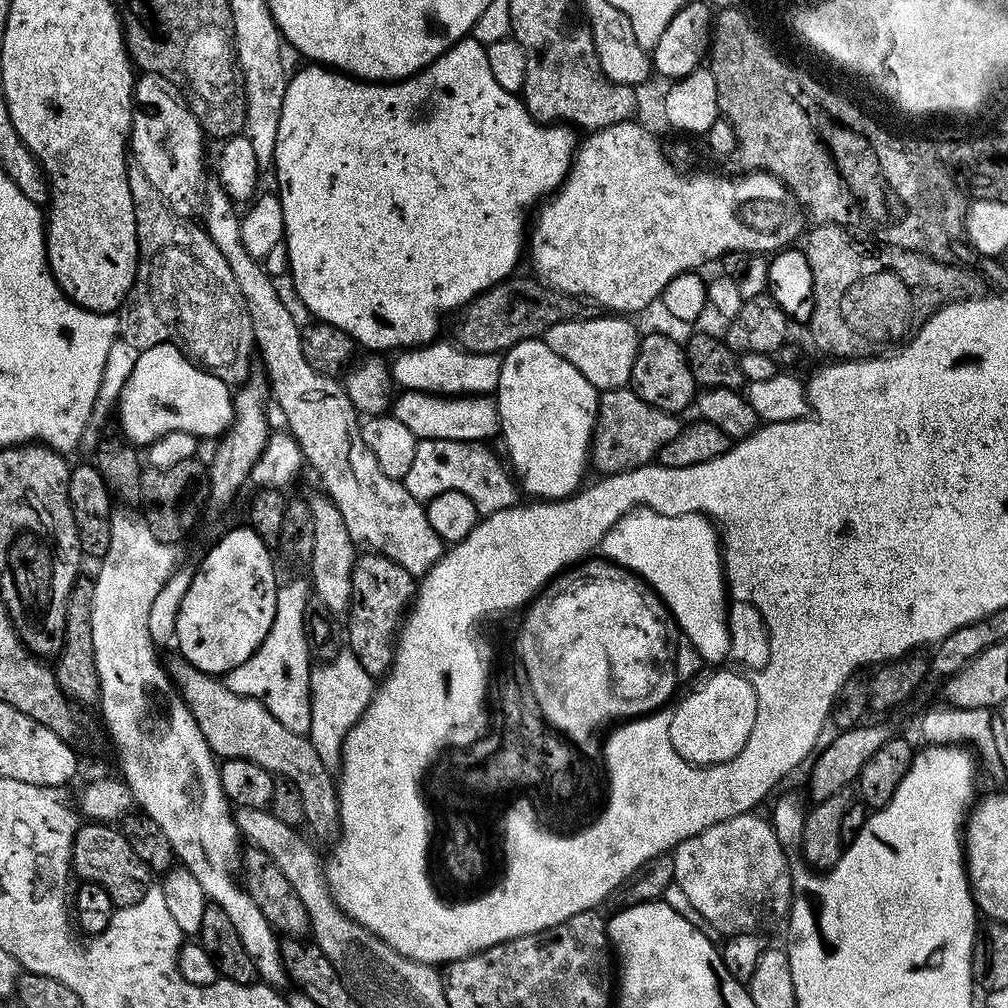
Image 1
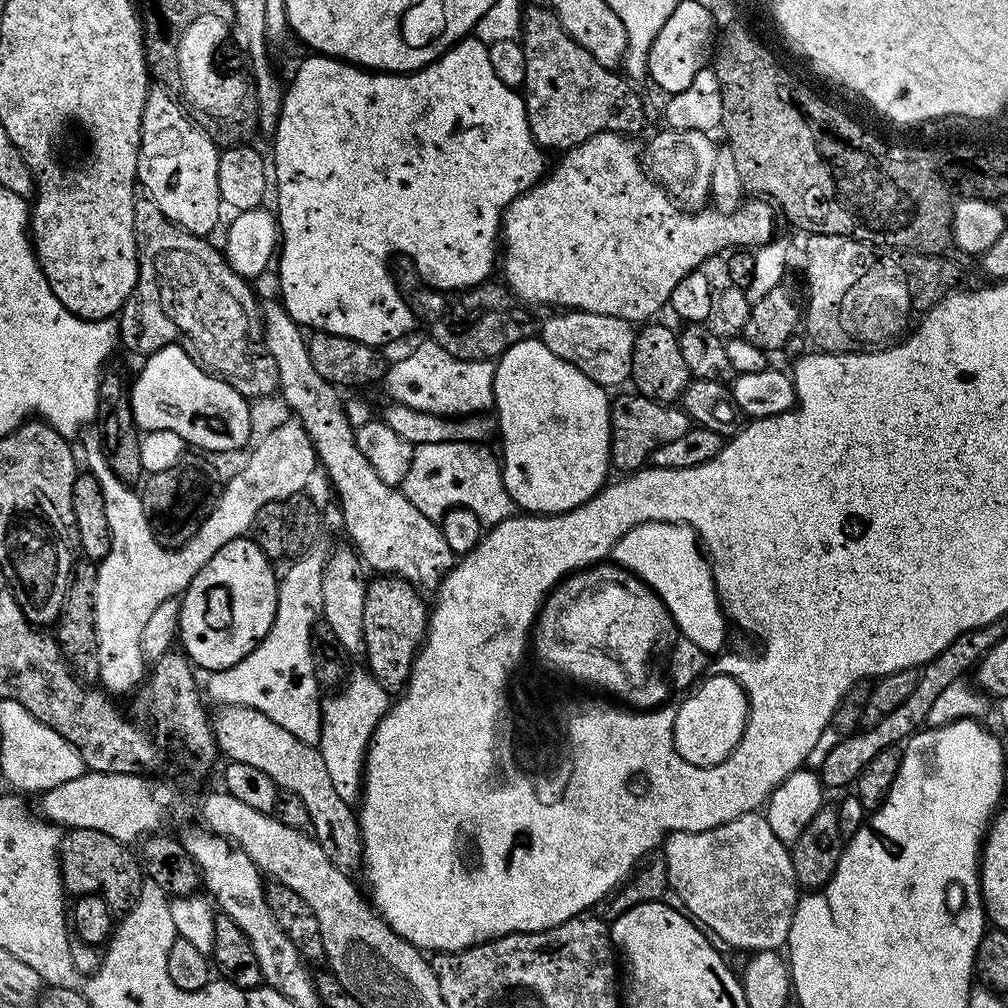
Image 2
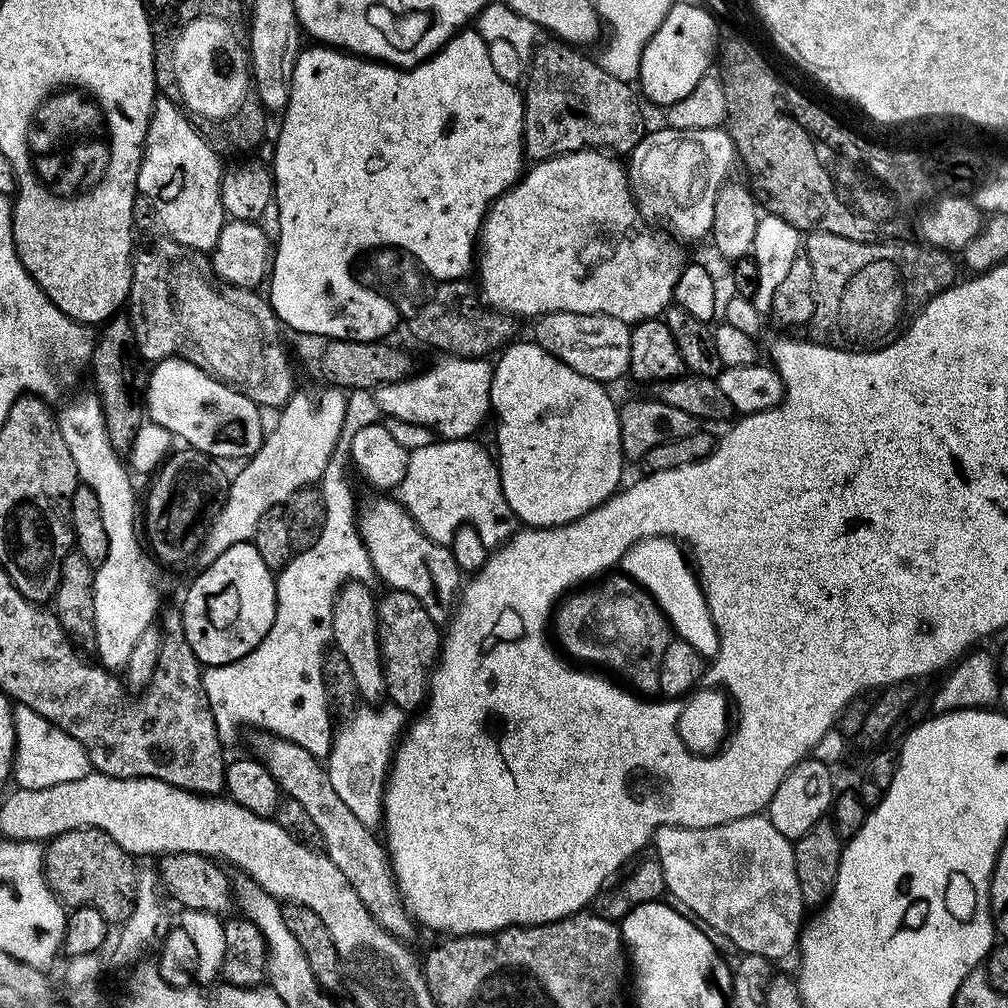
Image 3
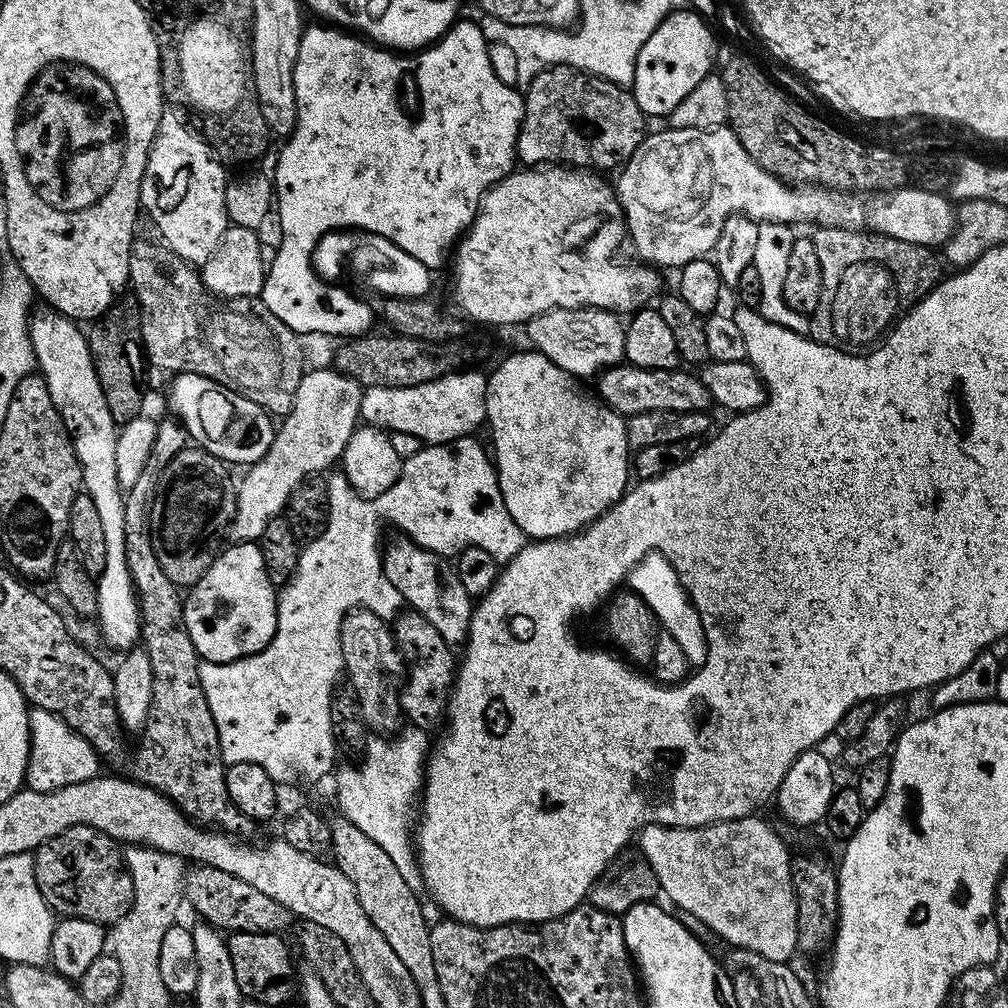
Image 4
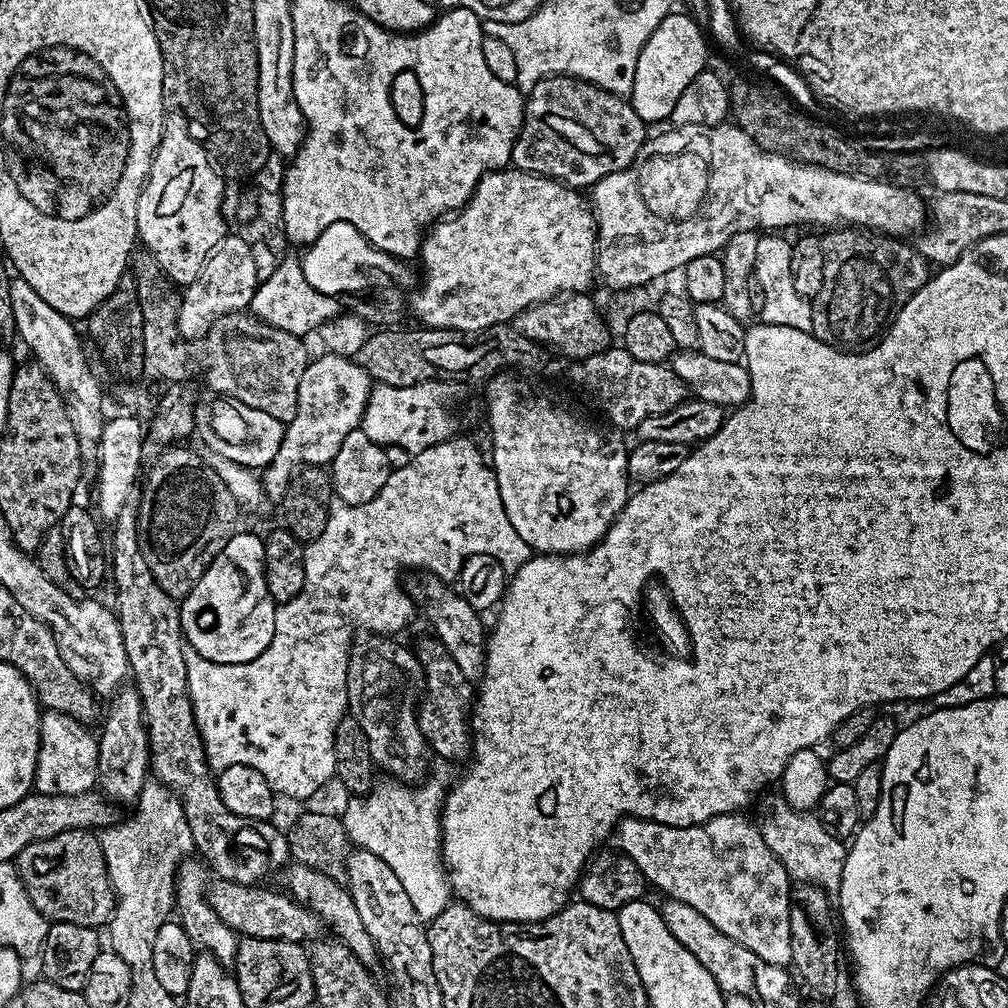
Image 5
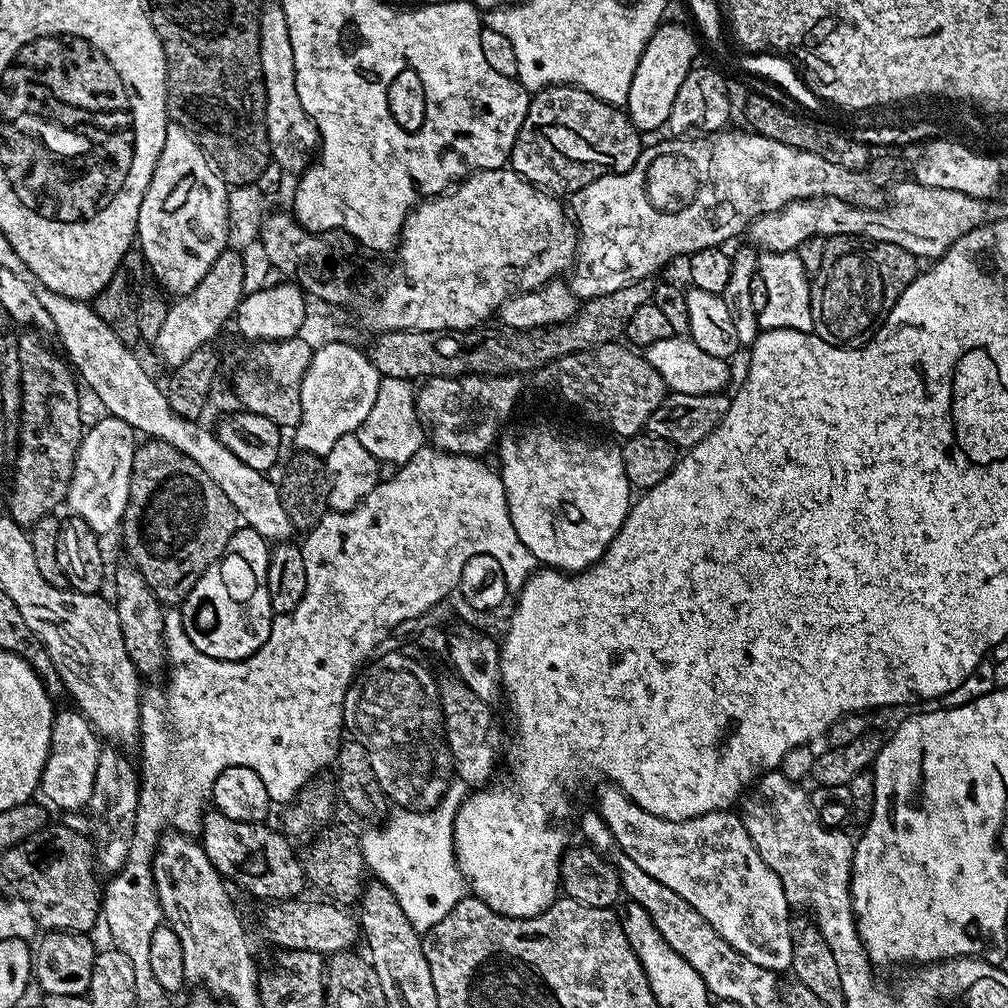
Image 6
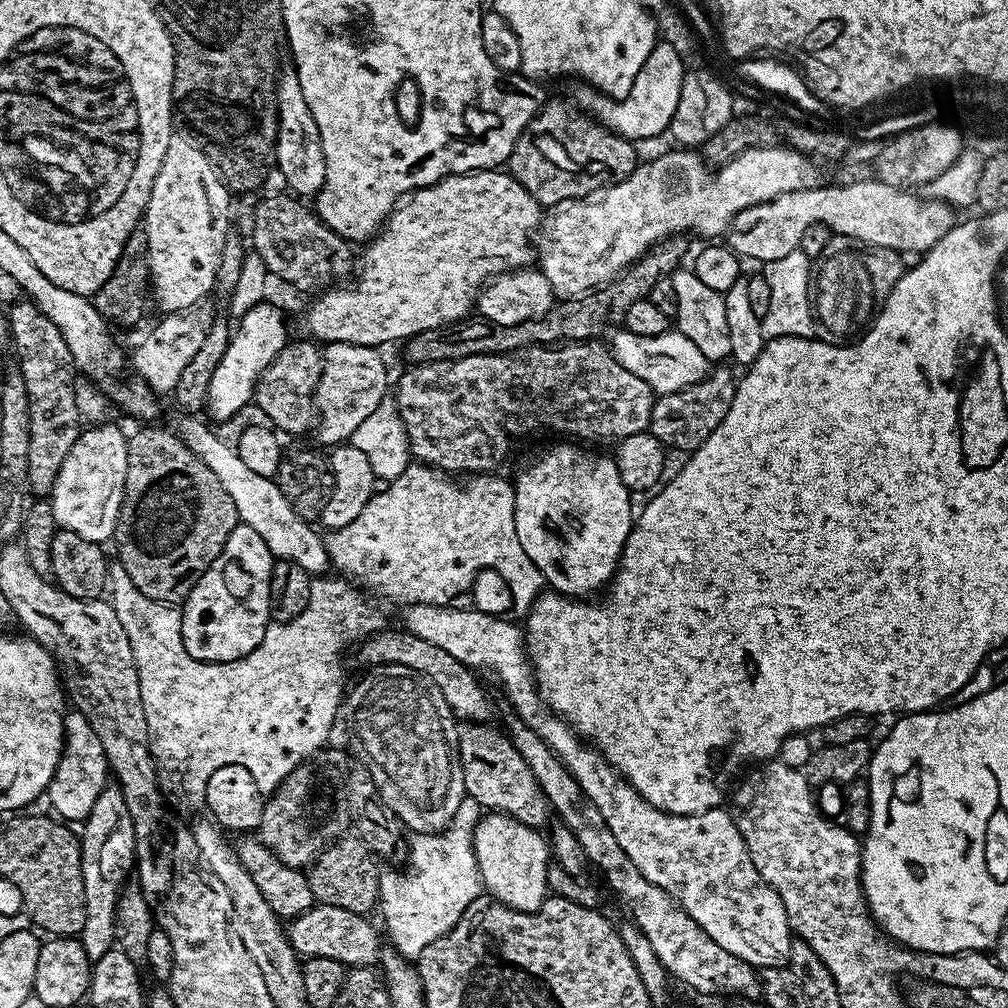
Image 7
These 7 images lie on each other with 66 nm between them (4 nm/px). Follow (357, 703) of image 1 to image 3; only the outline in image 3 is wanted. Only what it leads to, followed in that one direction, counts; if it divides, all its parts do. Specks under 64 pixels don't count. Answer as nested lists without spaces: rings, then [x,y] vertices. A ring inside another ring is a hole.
[[[360,706],[347,718],[339,721],[332,734],[332,745],[326,757],[326,767],[330,786],[346,802],[346,807],[353,812],[367,828],[375,829],[384,815],[384,786],[388,783],[388,774],[392,757],[398,741],[406,728],[405,713],[375,712],[375,707]]]

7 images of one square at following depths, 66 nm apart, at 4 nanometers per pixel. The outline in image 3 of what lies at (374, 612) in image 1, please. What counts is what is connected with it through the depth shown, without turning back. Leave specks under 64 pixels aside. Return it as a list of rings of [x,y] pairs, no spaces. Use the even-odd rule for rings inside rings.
[[[388,590],[385,593],[384,597],[382,595],[379,597],[376,619],[381,626],[380,657],[384,660],[386,696],[396,703],[393,705],[397,709],[412,714],[425,703],[428,695],[432,669],[440,658],[442,628],[433,622],[430,614],[426,614],[426,606],[422,606],[422,602],[414,598],[414,594],[395,590]]]

